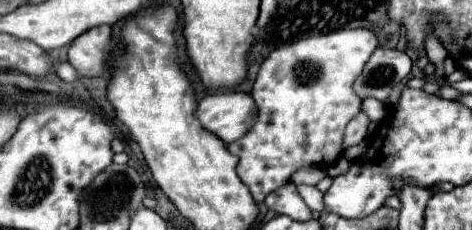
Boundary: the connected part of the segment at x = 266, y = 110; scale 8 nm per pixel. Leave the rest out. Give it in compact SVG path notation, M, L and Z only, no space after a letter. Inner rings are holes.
M337 29L313 37L303 37L295 43L283 45L269 53L261 63L257 79L253 83L253 99L257 101L259 113L251 131L229 143L229 151L239 157L237 175L249 187L253 199L261 203L271 191L285 185L291 175L301 167L329 167L341 155L341 141L345 125L361 111L361 99L353 91L353 81L361 75L371 53L377 49L377 35L369 29Z

